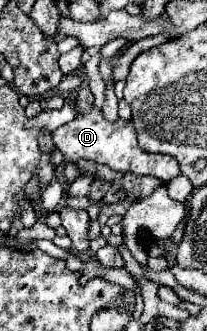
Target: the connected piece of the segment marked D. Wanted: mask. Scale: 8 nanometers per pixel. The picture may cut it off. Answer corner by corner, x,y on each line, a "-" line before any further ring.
91,110
85,116
75,116
75,120
59,126
53,132
55,146
63,152
67,162
77,162
79,158
95,160
99,164
107,164
113,170
119,172
133,172
139,176
155,176
163,184
167,184
171,178
179,176
179,164
173,156
167,154
149,154
139,148
137,144
137,132
129,120
117,120
117,122
107,122
101,114
101,110

